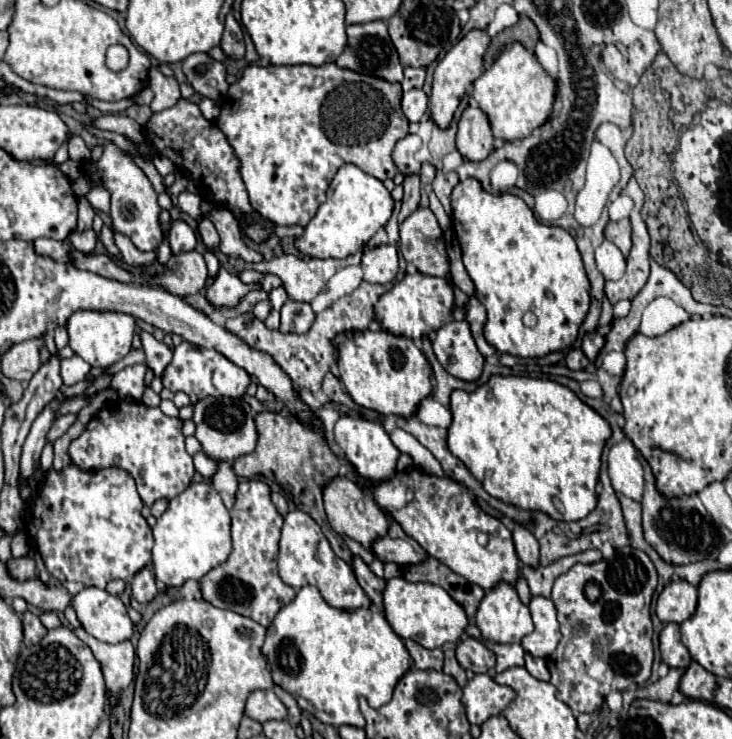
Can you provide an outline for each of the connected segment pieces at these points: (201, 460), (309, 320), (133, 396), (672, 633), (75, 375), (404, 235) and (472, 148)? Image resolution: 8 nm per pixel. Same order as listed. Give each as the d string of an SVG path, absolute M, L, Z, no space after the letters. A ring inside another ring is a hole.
M193 455L193 463L195 463L195 469L205 479L211 479L211 475L215 475L215 461L209 459L207 455Z
M287 301L281 309L281 331L283 333L305 333L315 321L315 313L309 303Z
M131 365L121 369L117 375L113 375L111 387L119 391L119 399L123 401L141 401L141 395L145 391L145 365Z
M669 623L663 627L661 635L659 635L659 649L661 649L661 657L669 667L681 667L687 669L691 665L691 655L685 649L685 645L681 643L681 633L679 633L679 625Z
M73 355L69 359L61 359L61 377L65 385L75 385L77 381L83 381L89 373L91 365L83 361L79 355Z
M419 207L401 225L401 253L425 275L445 277L449 271L445 239L429 207Z
M467 107L459 119L457 149L469 161L483 161L493 151L493 129L479 107Z

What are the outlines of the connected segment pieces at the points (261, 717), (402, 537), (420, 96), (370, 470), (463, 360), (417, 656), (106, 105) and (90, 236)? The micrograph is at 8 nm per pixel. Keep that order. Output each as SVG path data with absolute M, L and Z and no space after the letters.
M271 689L253 691L247 699L245 713L247 717L259 723L265 723L271 719L287 719L287 707L279 701L279 697Z
M389 517L389 521L391 521L389 533L383 539L377 539L373 543L375 557L381 559L383 563L393 561L403 567L423 563L423 559L427 559L427 553L423 551L423 547L415 539L405 535L405 531L401 529L399 523L395 523L391 517Z
M411 89L411 91L403 93L401 107L403 107L405 117L407 117L411 123L417 123L417 121L425 115L427 105L429 105L429 99L427 99L427 95L423 93L423 89Z
M341 415L339 421L335 423L335 443L345 453L347 461L355 467L355 471L361 477L379 483L383 479L389 479L395 473L395 463L397 463L401 451L391 443L391 439L385 433L381 423Z
M451 321L437 329L433 351L449 375L463 381L477 381L481 377L485 357L479 353L467 321Z
M405 639L405 647L417 669L423 669L423 671L427 671L427 669L441 671L443 669L443 651L441 649L425 649L411 639Z
M85 96L87 103L97 109L99 109L103 114L105 113L119 113L127 110L129 107L135 104L135 102L129 99L122 99L116 102L105 102L98 99L90 98Z
M89 229L89 231L83 231L83 233L73 231L73 233L69 235L69 241L71 241L73 249L89 255L89 253L93 253L93 249L95 249L95 245L97 245L99 239L97 239L97 233L95 233L93 229Z

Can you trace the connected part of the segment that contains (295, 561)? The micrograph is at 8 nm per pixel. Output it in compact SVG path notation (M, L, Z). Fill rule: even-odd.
M299 509L289 511L285 515L285 525L281 529L281 543L279 543L279 575L295 591L299 591L305 585L317 587L321 597L331 607L337 609L359 609L371 605L365 591L357 583L353 569L333 553L317 521Z

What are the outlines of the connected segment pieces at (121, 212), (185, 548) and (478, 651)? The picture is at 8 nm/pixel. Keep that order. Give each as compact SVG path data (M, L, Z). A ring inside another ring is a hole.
M107 143L107 147L103 149L103 157L99 159L97 165L83 163L83 169L85 169L85 175L89 175L93 169L103 171L103 187L107 187L111 191L113 231L119 231L119 233L127 235L139 251L157 249L157 245L163 237L161 235L161 225L159 225L161 207L157 205L157 193L155 193L151 181L147 179L147 175L113 143ZM85 165L87 165L87 169L85 169Z
M191 483L181 495L169 501L169 509L157 519L153 527L153 571L157 581L161 581L165 587L181 587L187 579L201 579L203 575L207 575L207 571L223 563L231 553L229 527L229 511L223 505L221 495L215 491L215 487L211 487L211 483Z
M467 637L457 645L457 661L463 669L471 669L473 673L487 673L495 667L495 653L481 641Z

